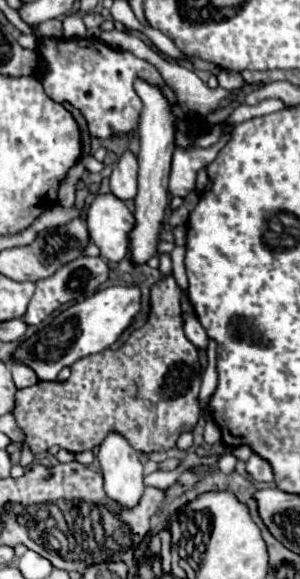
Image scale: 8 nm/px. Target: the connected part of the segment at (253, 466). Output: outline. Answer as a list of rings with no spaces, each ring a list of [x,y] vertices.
[[[258,454],[250,456],[250,460],[246,462],[246,470],[256,482],[272,482],[274,480],[274,472],[270,468],[270,462],[262,460],[262,456],[258,456]]]

